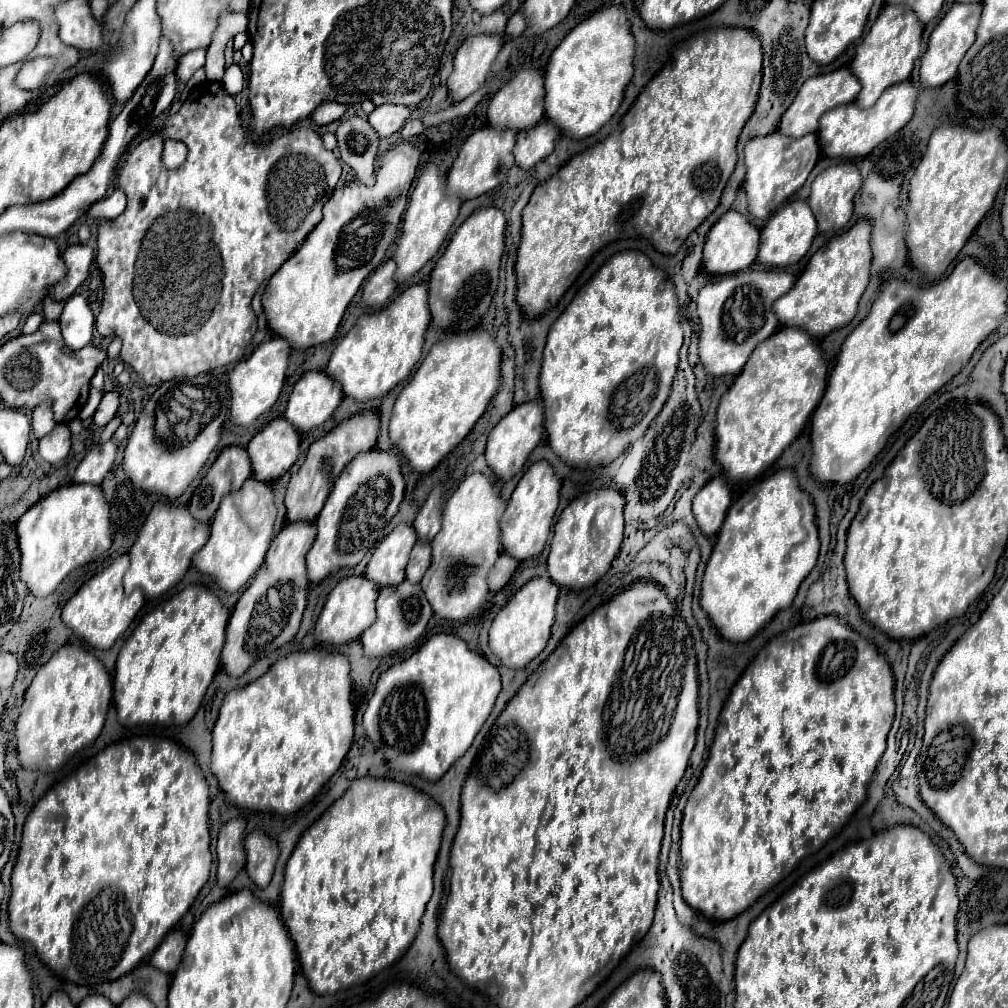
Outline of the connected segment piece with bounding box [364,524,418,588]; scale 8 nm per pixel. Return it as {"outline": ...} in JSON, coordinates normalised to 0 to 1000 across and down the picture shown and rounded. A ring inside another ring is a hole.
{"outline":[[[395,520],[371,546],[365,562],[363,573],[373,577],[375,583],[397,579],[403,573],[403,558],[415,530],[407,520]]]}

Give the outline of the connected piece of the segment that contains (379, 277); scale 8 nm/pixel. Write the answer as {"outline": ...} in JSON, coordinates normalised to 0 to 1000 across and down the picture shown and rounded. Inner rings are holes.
{"outline":[[[383,258],[381,262],[377,262],[365,274],[365,278],[361,282],[361,288],[359,288],[359,300],[363,304],[377,306],[377,304],[381,304],[387,298],[387,294],[393,288],[391,270],[393,270],[393,260],[391,258]]]}

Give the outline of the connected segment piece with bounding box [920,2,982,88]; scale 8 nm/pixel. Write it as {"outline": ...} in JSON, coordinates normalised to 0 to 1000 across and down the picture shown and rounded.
{"outline":[[[948,2],[937,18],[931,22],[927,32],[923,34],[921,40],[921,50],[913,60],[913,81],[917,85],[937,85],[940,79],[944,79],[950,71],[950,63],[960,52],[960,48],[968,40],[968,30],[972,24],[972,14],[974,14],[974,4],[952,4]]]}

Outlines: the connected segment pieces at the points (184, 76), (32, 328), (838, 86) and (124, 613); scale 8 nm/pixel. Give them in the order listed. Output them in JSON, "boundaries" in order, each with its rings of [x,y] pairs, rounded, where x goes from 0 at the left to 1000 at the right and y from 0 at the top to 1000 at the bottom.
{"boundaries":[[[[200,48],[183,54],[183,56],[179,58],[179,65],[177,65],[177,69],[175,69],[177,77],[179,77],[181,81],[187,81],[187,79],[190,77],[190,73],[192,73],[196,67],[202,65],[202,56],[204,56],[204,50],[200,50]]],[[[32,311],[26,315],[26,319],[24,319],[24,325],[22,325],[22,331],[30,331],[30,329],[36,329],[38,327],[38,323],[42,321],[42,317],[44,317],[43,313],[40,311]]],[[[833,67],[833,69],[823,71],[823,73],[815,73],[815,75],[806,75],[796,83],[796,87],[792,89],[784,107],[776,113],[772,131],[782,133],[784,137],[796,137],[798,133],[810,131],[812,129],[812,119],[817,111],[825,109],[827,105],[847,101],[851,91],[853,91],[853,81],[841,67]]],[[[127,550],[117,552],[105,565],[89,573],[63,601],[62,605],[62,617],[73,625],[75,631],[83,633],[91,643],[95,645],[107,645],[119,629],[129,621],[133,611],[143,599],[143,589],[141,587],[131,587],[129,591],[123,589],[121,583],[121,573],[129,562]]]]}

